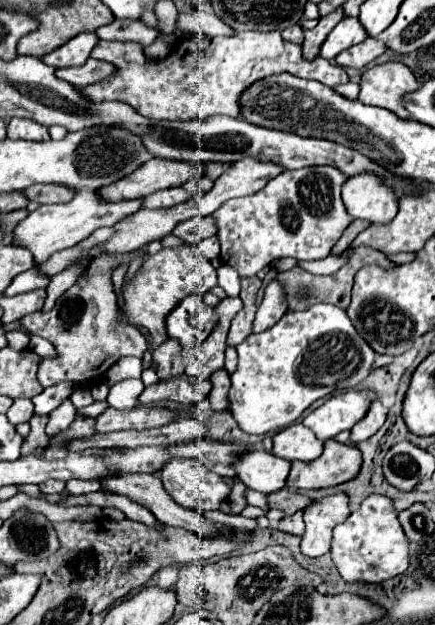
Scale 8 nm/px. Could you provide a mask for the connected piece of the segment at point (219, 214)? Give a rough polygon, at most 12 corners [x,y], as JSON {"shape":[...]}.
{"shape":[[329,165],[277,175],[213,213],[247,277],[325,259],[355,221]]}

